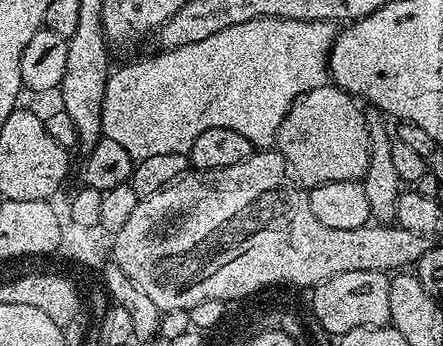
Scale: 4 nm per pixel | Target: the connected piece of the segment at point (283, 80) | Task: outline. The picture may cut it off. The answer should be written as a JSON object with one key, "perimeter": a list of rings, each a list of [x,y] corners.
{"perimeter":[[[259,17],[238,23],[238,27],[226,27],[226,31],[198,43],[165,49],[157,52],[157,57],[124,65],[117,73],[108,74],[102,107],[103,136],[115,139],[136,161],[150,159],[150,155],[191,154],[194,139],[210,127],[233,129],[238,135],[246,135],[255,148],[271,148],[293,102],[306,91],[329,82],[328,59],[337,32],[337,24],[331,21]]]}

